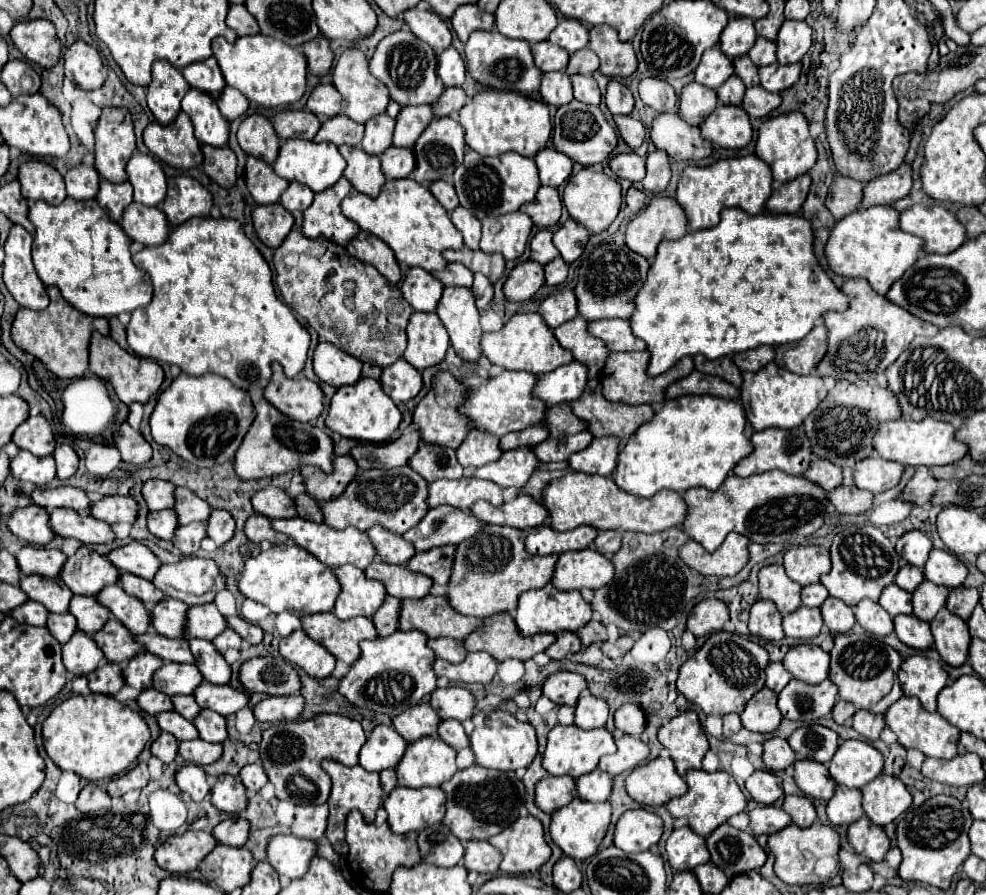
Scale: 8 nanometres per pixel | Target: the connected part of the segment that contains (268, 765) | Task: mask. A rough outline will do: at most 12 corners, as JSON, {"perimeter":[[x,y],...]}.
{"perimeter":[[344,715],[274,723],[260,757],[276,797],[326,803],[322,759],[358,765],[366,735]]}

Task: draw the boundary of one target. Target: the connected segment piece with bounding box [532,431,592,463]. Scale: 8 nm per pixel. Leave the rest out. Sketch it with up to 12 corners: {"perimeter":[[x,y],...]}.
{"perimeter":[[580,431],[562,441],[548,437],[534,451],[542,463],[566,461],[592,441]]}

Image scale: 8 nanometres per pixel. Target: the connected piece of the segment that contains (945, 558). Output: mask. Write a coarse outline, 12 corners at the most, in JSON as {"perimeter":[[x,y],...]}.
{"perimeter":[[932,549],[924,565],[928,581],[960,587],[968,567],[952,553]]}

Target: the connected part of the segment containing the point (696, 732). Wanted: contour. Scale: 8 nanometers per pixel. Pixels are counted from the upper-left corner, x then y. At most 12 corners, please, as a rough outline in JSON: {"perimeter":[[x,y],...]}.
{"perimeter":[[694,711],[664,723],[658,741],[680,775],[700,769],[710,749]]}

